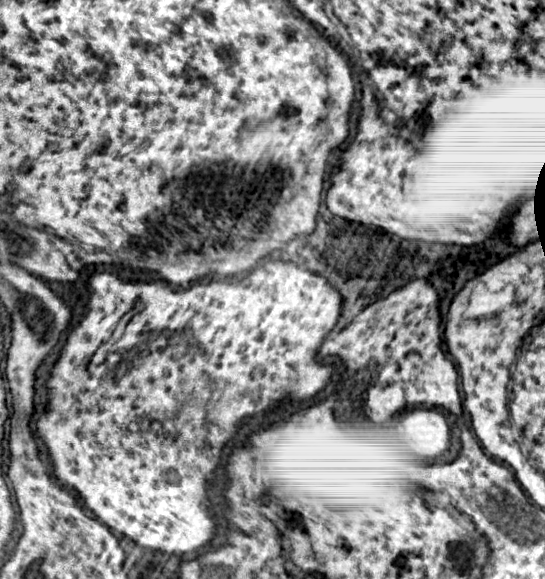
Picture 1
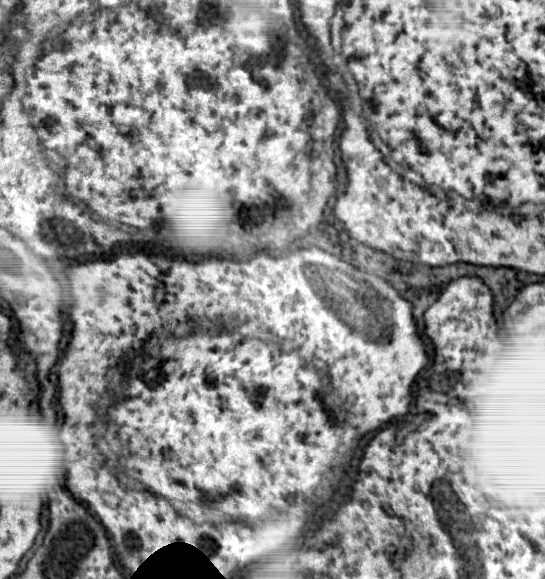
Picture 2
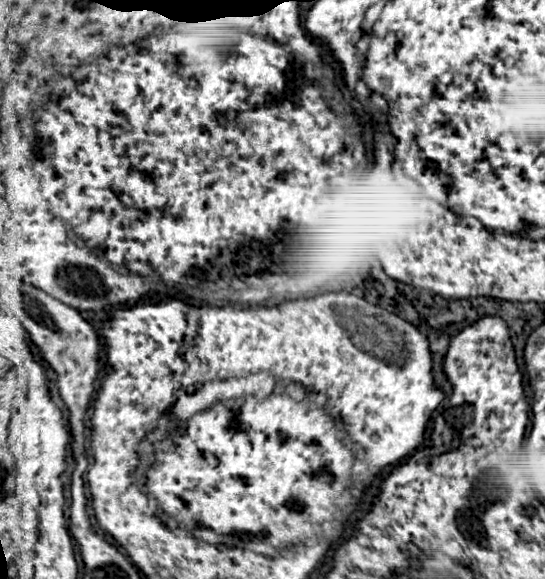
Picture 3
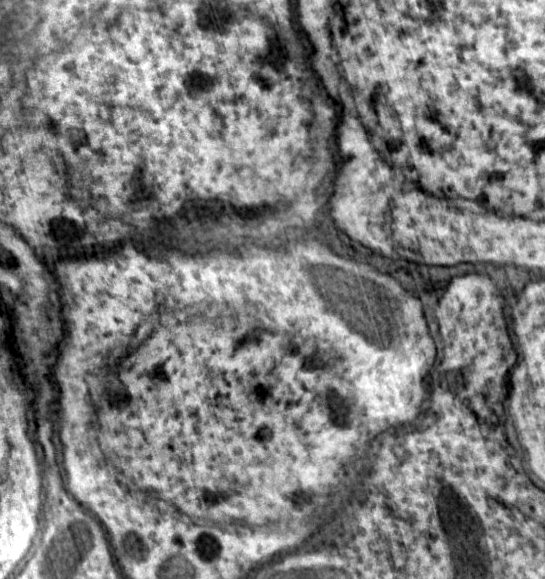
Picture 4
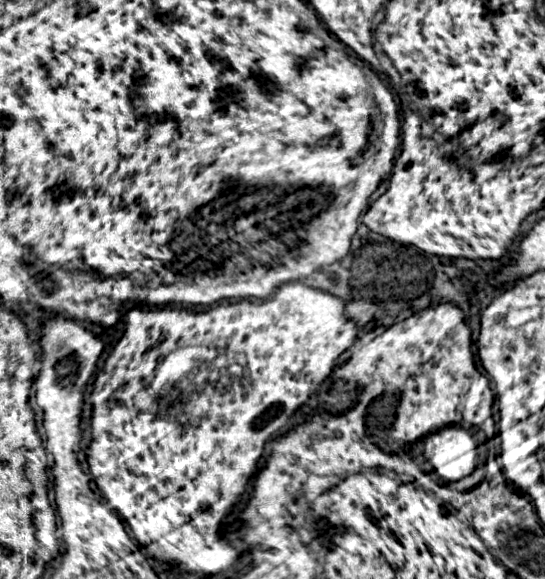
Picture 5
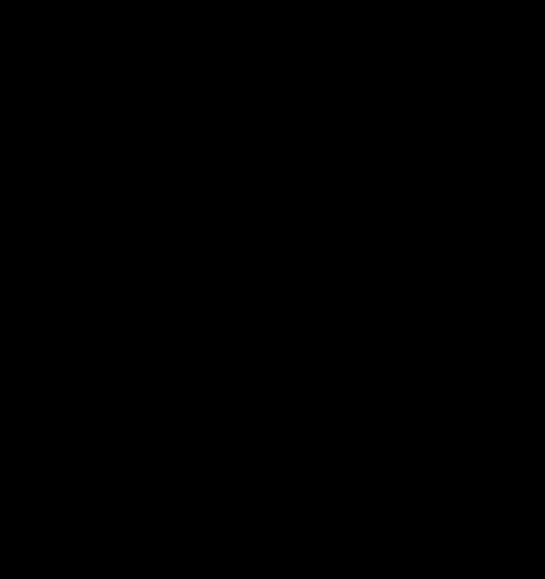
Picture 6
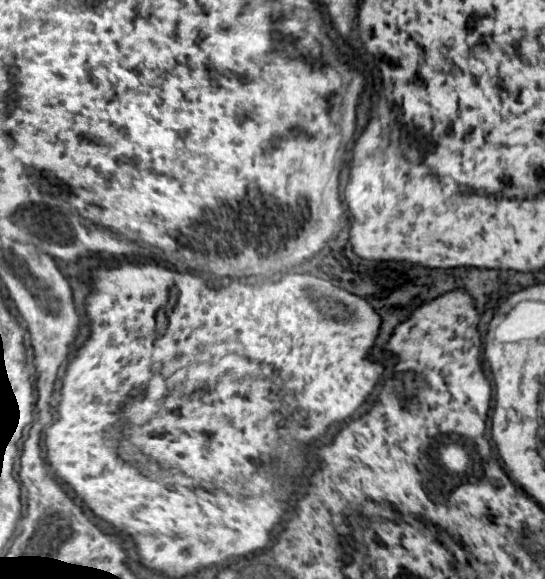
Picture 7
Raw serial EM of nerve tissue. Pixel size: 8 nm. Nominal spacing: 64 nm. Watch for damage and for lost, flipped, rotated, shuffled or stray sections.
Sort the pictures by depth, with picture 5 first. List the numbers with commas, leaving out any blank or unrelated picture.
5, 1, 7, 3, 2, 4

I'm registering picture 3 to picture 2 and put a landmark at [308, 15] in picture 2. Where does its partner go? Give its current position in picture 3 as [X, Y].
[326, 52]

